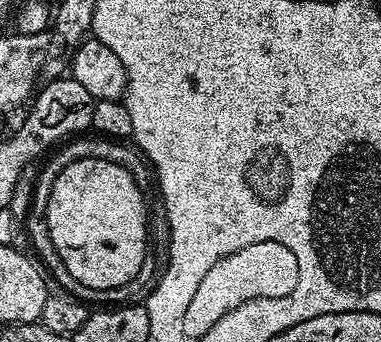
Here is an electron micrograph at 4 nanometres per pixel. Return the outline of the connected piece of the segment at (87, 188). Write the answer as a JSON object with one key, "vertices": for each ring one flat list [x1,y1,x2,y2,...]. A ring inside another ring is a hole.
{"vertices":[[83,158,77,159,73,163,67,164,67,168,59,172,57,178,53,184,48,187,47,197,48,202,45,205,45,226,49,230,49,237,51,238,51,244,57,249,59,256,67,266,67,271,71,272,71,276,75,278,82,286,86,286,88,289,95,290,109,290,117,289,121,285,127,284,131,281,140,270,140,266,143,264,147,257,147,251,145,249,151,246,151,215,149,216,149,210,145,207,145,194,141,191,139,183,133,179,133,174,128,170,129,166,120,162,112,162,105,158]]}

